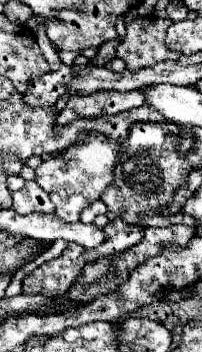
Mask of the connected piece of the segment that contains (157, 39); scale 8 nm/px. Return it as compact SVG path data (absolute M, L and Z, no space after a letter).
M142 18L136 20L136 22L130 22L126 24L126 38L124 42L116 48L116 56L122 58L126 62L128 68L146 68L146 66L152 66L156 62L162 62L162 60L176 60L180 56L176 56L176 52L164 48L164 32L166 28L172 24L170 18L152 18L150 24L142 26Z

